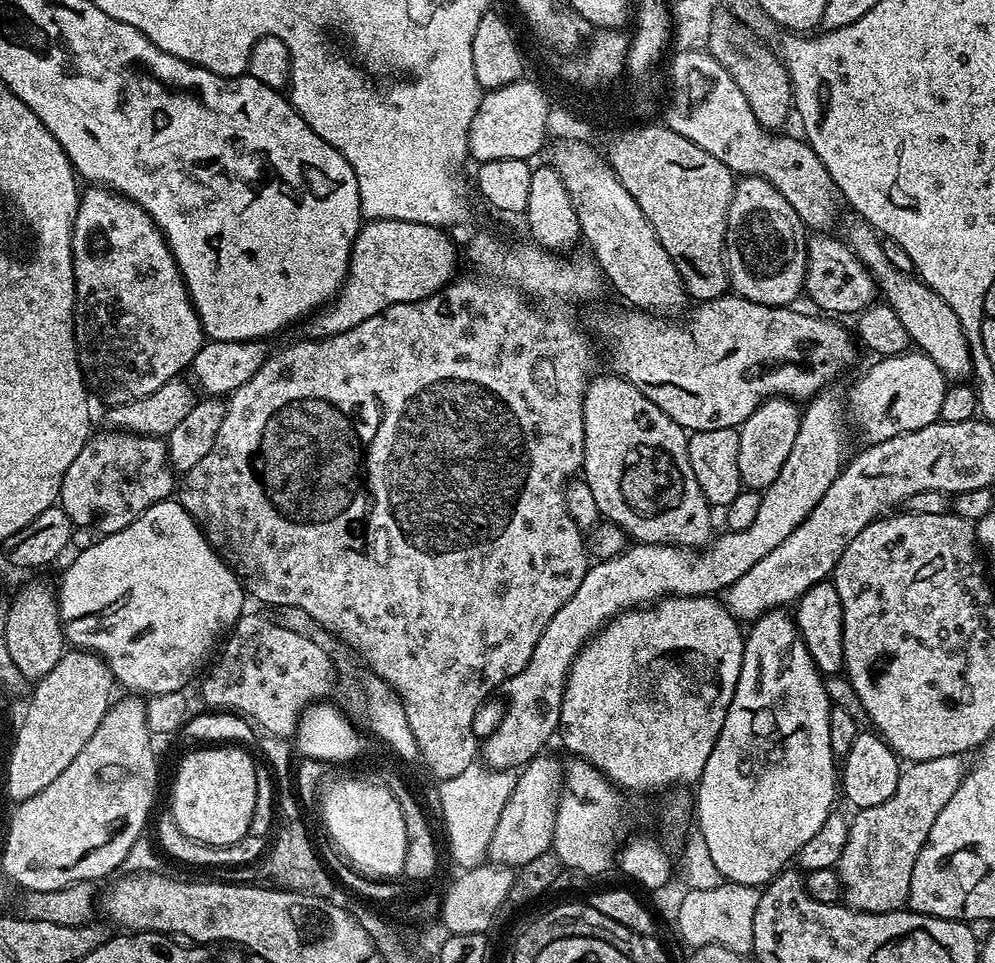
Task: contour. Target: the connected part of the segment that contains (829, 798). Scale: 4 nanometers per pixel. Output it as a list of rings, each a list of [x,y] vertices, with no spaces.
[[[773,610],[758,619],[747,629],[744,638],[744,657],[742,658],[742,674],[738,674],[738,686],[734,698],[730,702],[730,710],[726,714],[726,722],[722,726],[722,734],[718,734],[718,742],[714,750],[710,750],[710,758],[706,758],[706,766],[702,770],[700,779],[695,785],[694,792],[694,820],[700,823],[700,840],[709,847],[710,857],[713,859],[723,879],[730,883],[738,883],[742,886],[759,889],[769,884],[779,872],[785,871],[788,864],[793,863],[794,857],[822,830],[822,826],[828,820],[828,815],[834,811],[832,804],[838,800],[838,760],[832,754],[830,746],[830,714],[834,707],[828,698],[825,677],[822,675],[816,663],[810,658],[810,650],[806,650],[804,639],[801,638],[796,628],[795,619],[787,616],[787,611]]]

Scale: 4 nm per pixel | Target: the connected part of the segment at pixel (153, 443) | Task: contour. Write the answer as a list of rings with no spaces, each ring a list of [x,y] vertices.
[[[119,430],[89,437],[77,458],[63,475],[59,505],[75,527],[94,528],[101,535],[123,530],[158,501],[169,499],[176,488],[176,474],[168,458],[167,443],[159,437],[141,437]]]

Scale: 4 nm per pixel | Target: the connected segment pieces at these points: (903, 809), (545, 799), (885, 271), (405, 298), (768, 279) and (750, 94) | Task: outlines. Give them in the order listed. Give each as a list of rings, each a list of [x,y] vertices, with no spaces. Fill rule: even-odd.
[[[958,755],[909,763],[886,802],[861,808],[851,817],[846,850],[838,865],[842,900],[847,907],[858,912],[899,912],[907,905],[914,862],[928,840],[934,818],[942,814],[942,806],[954,798],[954,790],[964,781],[964,760]]]
[[[548,754],[535,756],[523,765],[522,771],[516,777],[510,802],[506,802],[502,818],[498,818],[494,838],[490,838],[487,859],[491,863],[517,870],[524,863],[533,861],[551,849],[556,821],[556,802],[561,788],[562,776],[558,771],[558,764],[556,768],[555,762],[548,757]]]
[[[863,222],[855,223],[848,228],[846,243],[874,278],[883,303],[888,304],[898,314],[911,343],[932,359],[949,382],[967,381],[972,376],[972,360],[962,322],[958,322],[958,314],[954,314],[954,310],[950,310],[950,306],[946,306],[946,302],[942,302],[942,298],[934,294],[934,290],[930,290],[930,286],[923,280],[898,270],[886,258],[876,229]]]
[[[369,220],[361,223],[360,232],[356,235],[356,241],[352,243],[352,257],[348,263],[348,276],[344,280],[344,284],[340,287],[340,291],[332,297],[331,301],[319,309],[307,321],[308,332],[307,335],[312,338],[323,338],[326,336],[333,336],[334,334],[342,334],[346,330],[350,330],[350,326],[358,326],[358,322],[366,322],[366,318],[374,318],[374,314],[378,314],[382,310],[386,310],[395,304],[405,304],[406,302],[414,302],[421,300],[427,296],[435,295],[444,287],[445,284],[451,284],[456,272],[456,244],[448,237],[449,233],[442,228],[435,228],[429,224],[419,224],[418,222],[402,222],[401,220]]]
[[[746,176],[735,181],[732,197],[730,198],[730,210],[726,218],[726,234],[724,235],[724,264],[728,268],[728,282],[731,291],[737,296],[744,296],[748,300],[753,300],[759,304],[770,304],[773,306],[788,306],[793,302],[792,299],[796,295],[804,292],[804,271],[808,265],[808,236],[802,221],[798,218],[798,214],[794,210],[794,206],[790,206],[790,202],[786,202],[786,198],[782,198],[782,194],[768,180],[763,180],[761,176]]]
[[[726,12],[715,15],[711,36],[709,36],[707,51],[723,66],[738,88],[746,97],[756,120],[767,132],[778,132],[788,120],[792,112],[792,86],[788,81],[788,72],[784,65],[767,49],[765,45],[747,44],[739,38],[735,19]]]

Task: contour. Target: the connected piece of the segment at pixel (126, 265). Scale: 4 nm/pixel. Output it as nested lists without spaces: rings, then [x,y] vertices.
[[[85,187],[72,223],[72,261],[76,279],[76,347],[80,354],[80,367],[83,368],[85,377],[90,378],[91,391],[95,395],[97,392],[105,400],[105,405],[130,403],[136,399],[146,398],[147,395],[154,394],[160,386],[165,386],[166,382],[179,377],[191,365],[200,347],[206,343],[204,327],[200,324],[200,316],[188,296],[188,287],[184,285],[184,279],[178,270],[170,246],[164,241],[164,236],[150,218],[150,214],[142,210],[142,206],[138,206],[133,200],[126,199],[125,196],[110,188]]]

